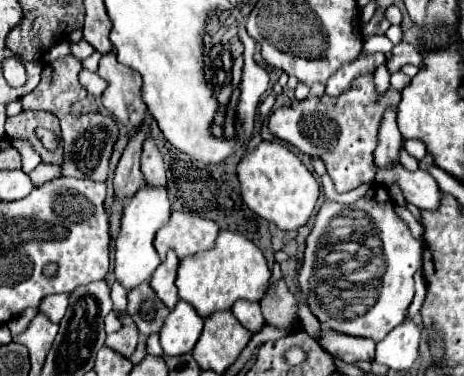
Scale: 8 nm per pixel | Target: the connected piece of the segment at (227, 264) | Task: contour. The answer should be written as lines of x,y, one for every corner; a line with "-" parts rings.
219,230
215,246
205,252
197,252
193,256
179,260
177,270
177,290
179,298
189,302
199,316
209,316
217,310
229,310
233,302
245,300
261,300
269,282
269,268
261,254
261,250
247,240
245,236
229,230

